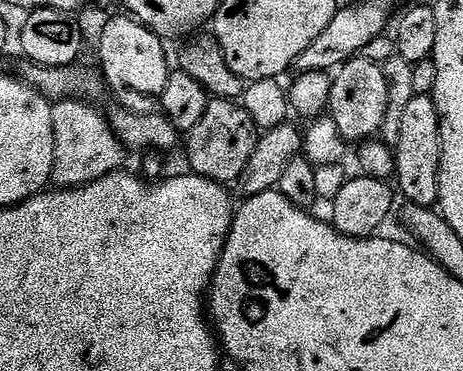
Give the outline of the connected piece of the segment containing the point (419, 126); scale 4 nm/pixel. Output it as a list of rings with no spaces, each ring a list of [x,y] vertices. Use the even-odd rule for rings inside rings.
[[[430,95],[410,96],[399,115],[399,132],[395,135],[394,182],[404,200],[413,205],[434,208],[439,202],[439,162],[441,161],[441,121],[437,105]]]

